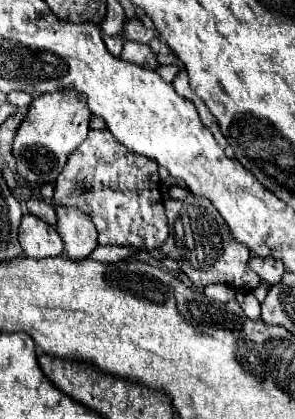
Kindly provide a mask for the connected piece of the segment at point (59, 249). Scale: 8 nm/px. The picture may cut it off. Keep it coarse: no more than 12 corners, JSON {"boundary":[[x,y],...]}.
{"boundary":[[33,214],[23,216],[19,242],[35,260],[61,256],[57,230]]}

